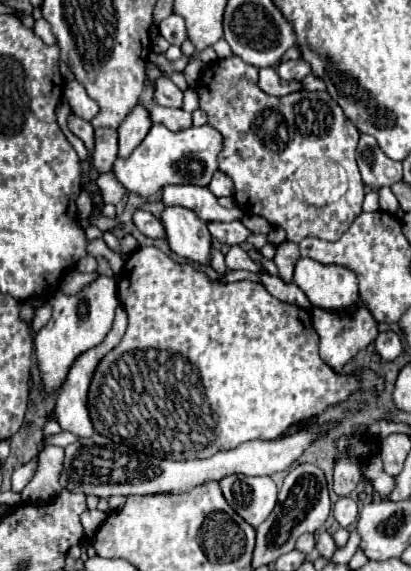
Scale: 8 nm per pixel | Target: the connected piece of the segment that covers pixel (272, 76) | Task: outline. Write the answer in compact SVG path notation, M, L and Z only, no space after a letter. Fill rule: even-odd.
M275 68L259 70L259 86L261 86L261 90L265 90L267 94L273 94L273 96L285 96L285 94L291 94L291 92L297 92L303 88L301 82L281 80Z

